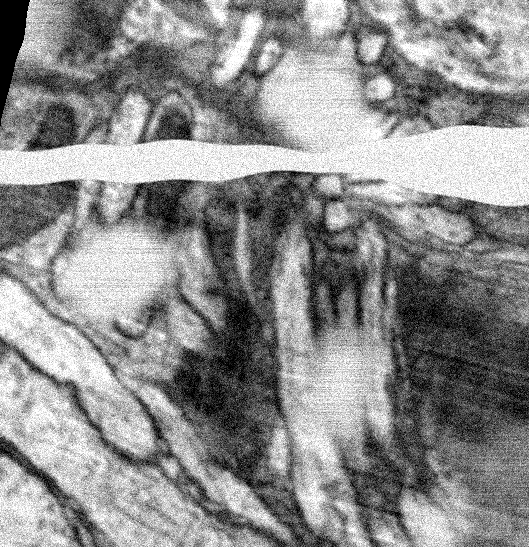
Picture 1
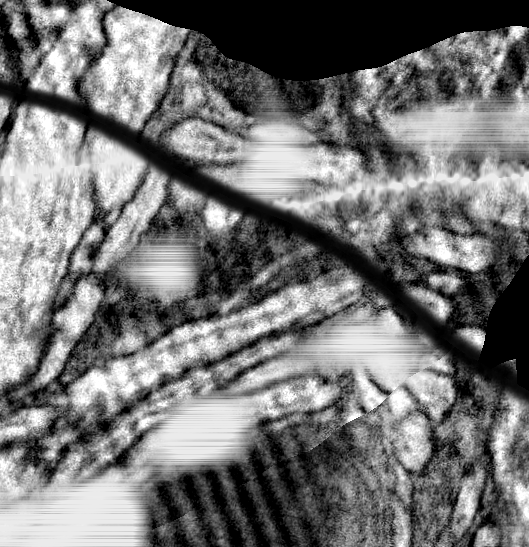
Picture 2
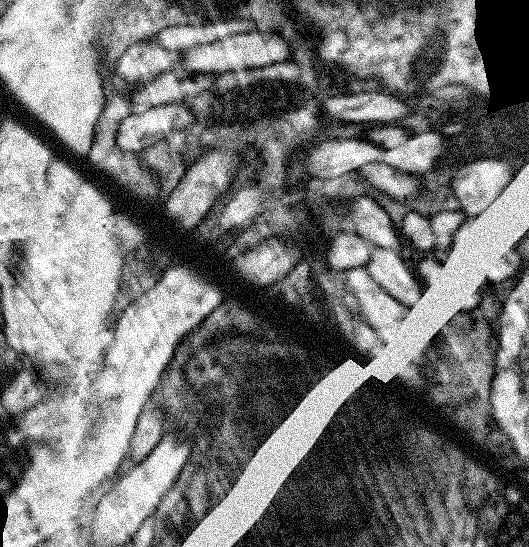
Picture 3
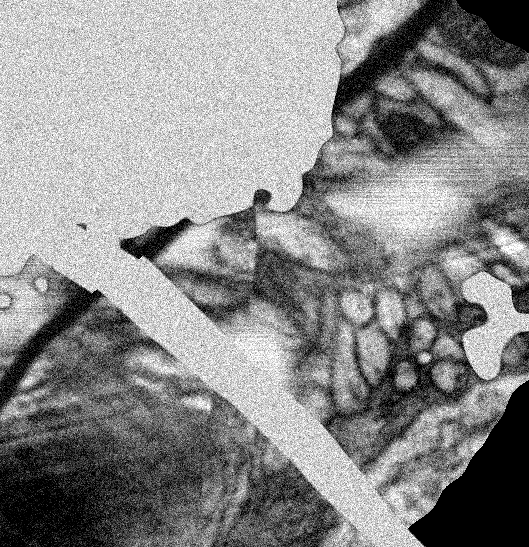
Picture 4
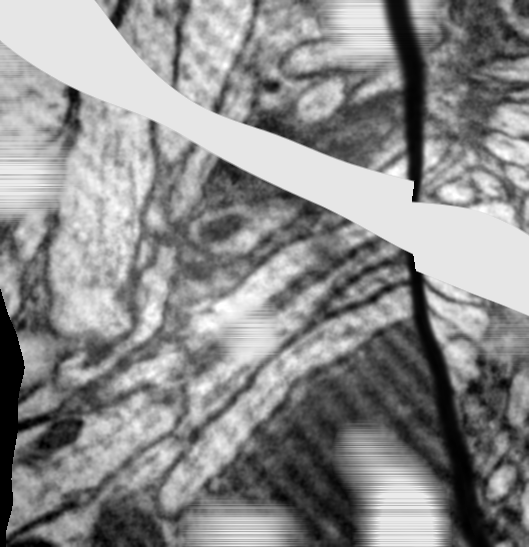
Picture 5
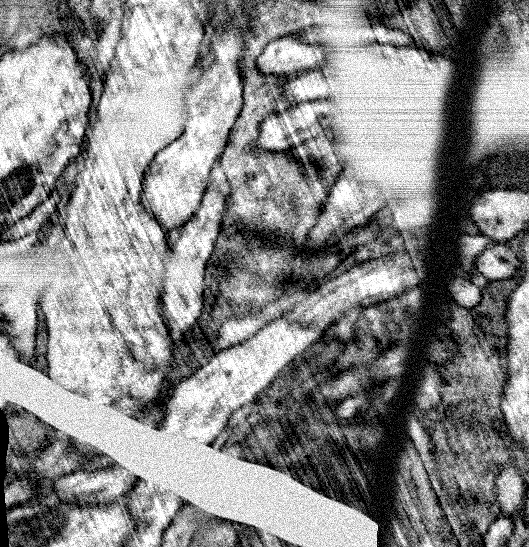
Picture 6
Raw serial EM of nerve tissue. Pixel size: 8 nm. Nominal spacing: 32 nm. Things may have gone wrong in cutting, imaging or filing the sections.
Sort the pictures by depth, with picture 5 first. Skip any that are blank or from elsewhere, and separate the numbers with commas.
5, 2, 1, 4, 6, 3

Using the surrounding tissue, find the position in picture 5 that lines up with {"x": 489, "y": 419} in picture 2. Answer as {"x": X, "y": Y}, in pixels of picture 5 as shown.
{"x": 527, "y": 332}

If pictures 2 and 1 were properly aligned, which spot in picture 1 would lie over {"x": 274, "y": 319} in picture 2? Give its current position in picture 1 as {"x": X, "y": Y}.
{"x": 295, "y": 291}

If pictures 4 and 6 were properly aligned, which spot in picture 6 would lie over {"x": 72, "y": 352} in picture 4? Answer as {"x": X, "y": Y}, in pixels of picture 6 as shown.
{"x": 262, "y": 439}

